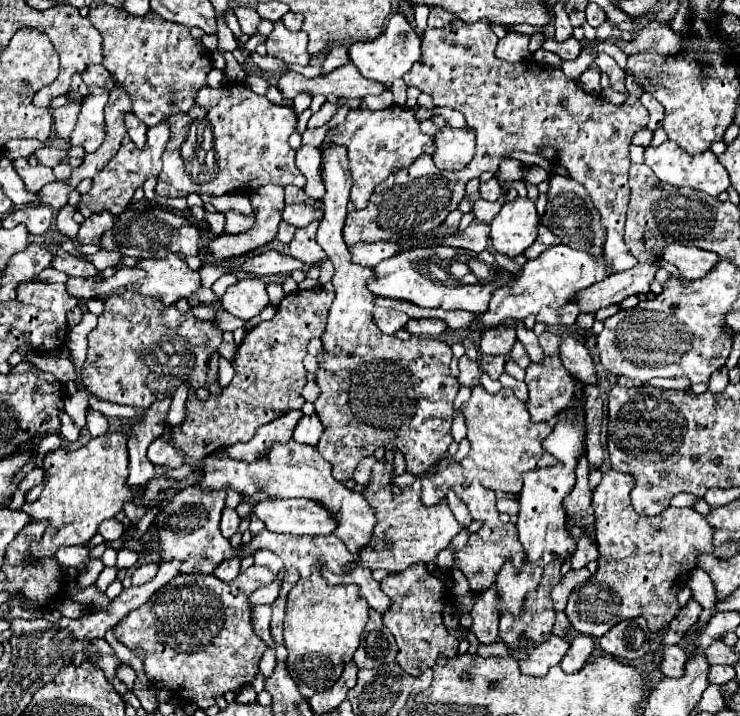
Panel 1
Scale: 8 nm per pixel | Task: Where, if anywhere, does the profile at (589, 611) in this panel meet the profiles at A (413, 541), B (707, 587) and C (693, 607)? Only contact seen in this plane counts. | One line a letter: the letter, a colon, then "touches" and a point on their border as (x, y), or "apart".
A: apart
B: touches (689, 575)
C: touches (674, 617)

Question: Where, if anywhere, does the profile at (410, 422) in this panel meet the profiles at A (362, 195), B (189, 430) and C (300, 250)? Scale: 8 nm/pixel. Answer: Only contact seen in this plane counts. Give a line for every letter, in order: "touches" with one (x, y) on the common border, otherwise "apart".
A: touches (348, 164)
B: touches (328, 314)
C: touches (317, 241)

